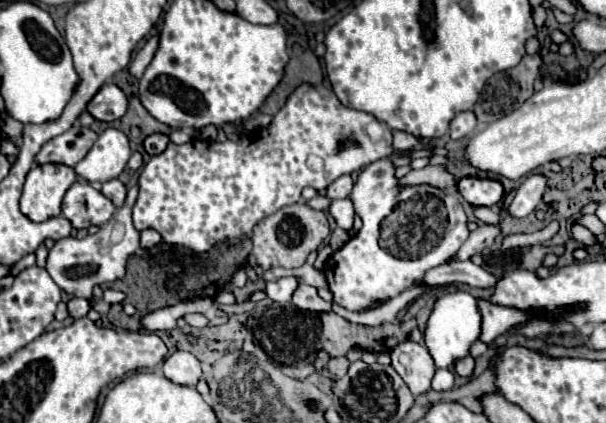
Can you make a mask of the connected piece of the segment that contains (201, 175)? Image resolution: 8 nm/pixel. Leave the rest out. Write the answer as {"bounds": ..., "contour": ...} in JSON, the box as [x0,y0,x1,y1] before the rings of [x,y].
{"bounds":[134,83,394,253],"contour":[[[304,83],[304,85],[300,85],[298,89],[294,89],[294,93],[286,99],[284,107],[272,117],[270,125],[264,127],[264,129],[256,129],[256,131],[252,131],[252,133],[242,133],[238,141],[224,141],[224,143],[210,141],[210,143],[206,143],[206,141],[194,139],[194,141],[188,141],[188,143],[182,143],[182,145],[170,143],[164,153],[150,157],[150,161],[146,163],[146,167],[142,169],[142,173],[140,173],[140,177],[138,177],[138,199],[136,199],[136,205],[134,205],[134,227],[136,227],[138,231],[156,229],[156,231],[162,235],[162,239],[164,239],[166,243],[170,243],[170,245],[182,245],[182,247],[186,247],[186,249],[190,249],[190,251],[194,251],[194,253],[210,251],[216,243],[226,243],[226,245],[234,247],[234,245],[242,243],[244,239],[250,239],[250,237],[252,237],[252,229],[254,229],[254,225],[256,225],[258,221],[266,219],[268,215],[276,213],[278,209],[282,209],[282,207],[286,207],[286,205],[298,203],[298,201],[300,201],[300,191],[302,191],[304,187],[314,187],[316,191],[326,189],[326,187],[328,187],[332,181],[336,181],[340,175],[354,173],[354,171],[362,171],[362,169],[368,167],[370,163],[374,163],[374,161],[378,161],[378,159],[390,157],[390,155],[394,153],[394,147],[392,147],[392,131],[386,127],[386,133],[384,133],[382,141],[374,143],[374,141],[368,137],[368,133],[366,133],[366,125],[370,125],[372,121],[374,121],[372,115],[368,115],[368,113],[364,113],[364,111],[358,111],[358,109],[344,107],[344,105],[338,101],[338,97],[332,93],[332,89],[328,89],[328,87],[324,87],[324,85],[308,85],[308,83]]]}

